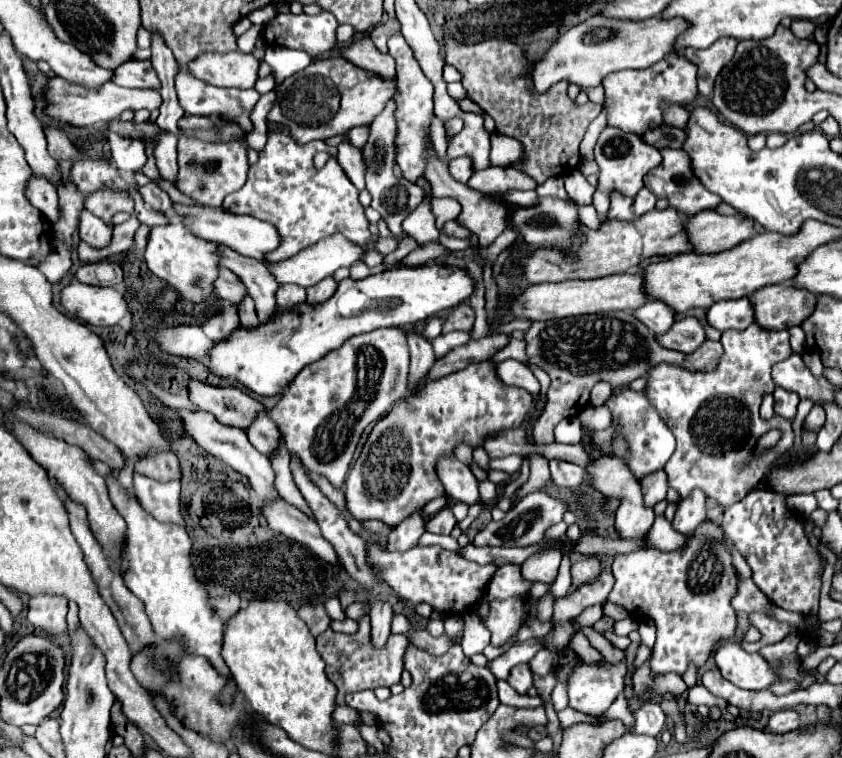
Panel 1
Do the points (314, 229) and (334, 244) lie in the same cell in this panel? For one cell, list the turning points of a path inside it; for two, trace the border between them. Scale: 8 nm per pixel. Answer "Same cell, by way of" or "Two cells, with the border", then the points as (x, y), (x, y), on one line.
Two cells, with the border (265, 261), (278, 263), (282, 260), (289, 260), (297, 256), (302, 250), (317, 244), (323, 237), (336, 232), (341, 232), (346, 238), (364, 247)

